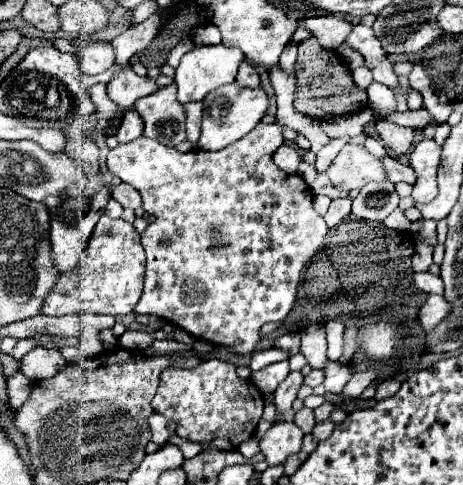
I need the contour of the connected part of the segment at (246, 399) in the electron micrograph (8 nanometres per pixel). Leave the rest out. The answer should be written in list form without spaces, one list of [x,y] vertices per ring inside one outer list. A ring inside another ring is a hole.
[[[208,359],[194,369],[164,369],[152,407],[156,413],[162,413],[178,425],[176,433],[180,437],[190,439],[204,449],[214,447],[230,451],[254,435],[262,417],[264,397],[256,387],[250,385],[250,381],[244,381],[236,375],[236,367],[232,363]]]

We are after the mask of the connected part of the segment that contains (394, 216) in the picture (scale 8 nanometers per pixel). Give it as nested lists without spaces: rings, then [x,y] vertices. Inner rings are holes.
[[[396,209],[394,213],[390,213],[384,221],[386,227],[394,229],[394,231],[408,231],[410,229],[410,221],[404,217],[404,211],[402,209]]]

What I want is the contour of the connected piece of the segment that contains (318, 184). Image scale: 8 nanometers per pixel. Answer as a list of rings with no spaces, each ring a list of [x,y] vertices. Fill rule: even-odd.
[[[318,173],[315,181],[310,185],[310,190],[313,195],[325,195],[334,200],[337,198],[349,197],[349,194],[344,191],[335,189],[327,180],[325,173]]]

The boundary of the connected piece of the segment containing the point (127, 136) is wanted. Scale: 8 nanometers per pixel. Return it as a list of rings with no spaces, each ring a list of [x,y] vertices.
[[[136,109],[126,111],[124,117],[122,117],[122,123],[120,123],[120,129],[116,133],[118,141],[120,143],[130,143],[130,141],[138,139],[142,133],[144,133],[144,121],[142,121],[140,113]]]

